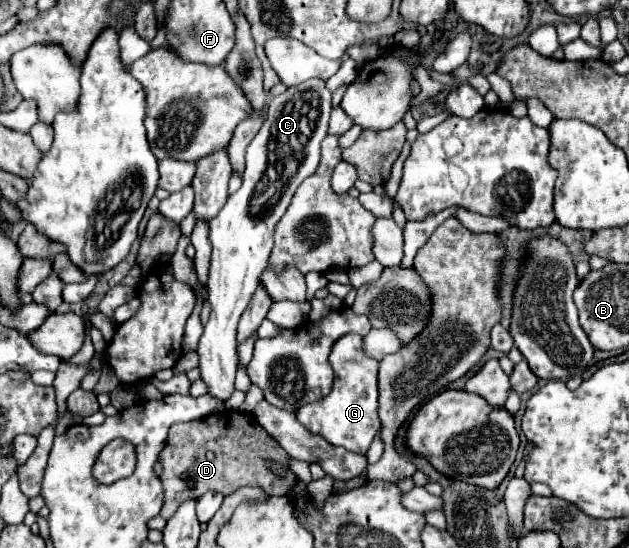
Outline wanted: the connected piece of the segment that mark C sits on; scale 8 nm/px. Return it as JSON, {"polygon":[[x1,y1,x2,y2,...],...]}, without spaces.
{"polygon":[[310,79,270,101,266,121,246,151,242,187,228,197,224,209,210,221,212,257,206,287,212,313,204,327,198,355,200,377,206,381,210,393,222,401,228,401,234,391,238,319,248,307,262,271,268,267,276,223,286,213,298,185,318,167,320,141,328,131,330,99,332,95,324,87,324,81]]}

